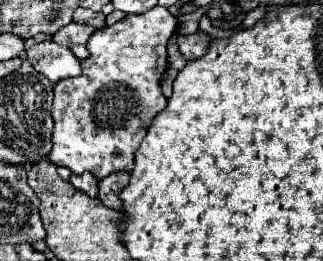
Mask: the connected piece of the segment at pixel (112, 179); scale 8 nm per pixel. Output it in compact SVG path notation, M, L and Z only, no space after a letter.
M121 170L117 174L109 174L109 178L103 178L99 180L97 188L99 188L99 200L107 206L107 208L113 208L113 210L119 210L121 208L121 200L119 200L119 192L127 186L129 182L129 172L127 170Z

